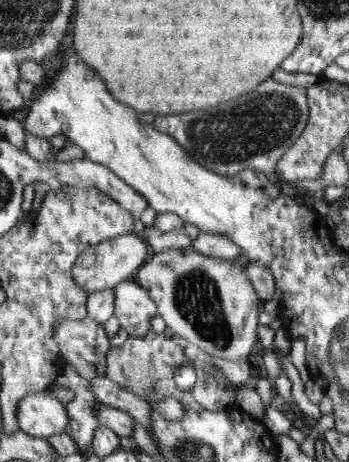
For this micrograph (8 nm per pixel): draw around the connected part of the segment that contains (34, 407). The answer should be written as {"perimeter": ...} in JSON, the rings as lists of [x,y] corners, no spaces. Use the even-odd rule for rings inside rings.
{"perimeter":[[[48,391],[31,393],[19,402],[18,420],[23,432],[38,438],[62,434],[70,423],[68,407]]]}

